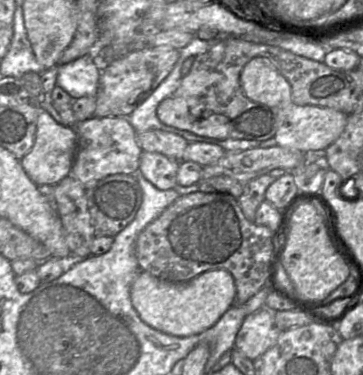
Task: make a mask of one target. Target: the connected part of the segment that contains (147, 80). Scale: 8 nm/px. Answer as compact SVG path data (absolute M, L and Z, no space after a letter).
M146 47L100 64L94 116L128 117L171 72L179 58L179 50L172 47Z

